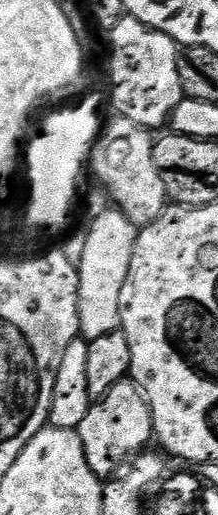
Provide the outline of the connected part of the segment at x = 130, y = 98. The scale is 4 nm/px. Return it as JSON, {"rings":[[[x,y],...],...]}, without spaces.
{"rings":[[[128,16],[119,20],[119,24],[115,24],[108,38],[109,46],[113,49],[109,54],[109,78],[113,81],[113,106],[117,109],[116,113],[144,126],[150,132],[156,131],[156,126],[164,127],[175,112],[175,108],[181,103],[181,99],[185,97],[177,67],[179,57],[177,43],[172,42],[163,32],[153,30],[147,24]]]}

